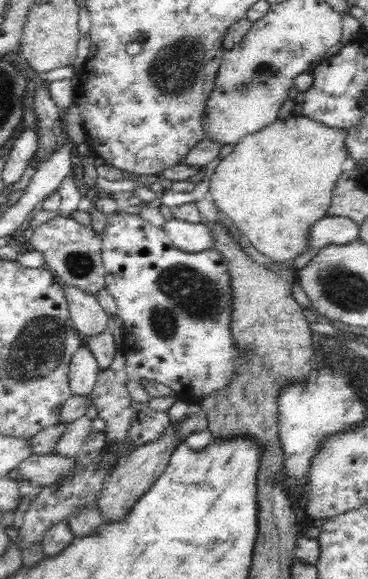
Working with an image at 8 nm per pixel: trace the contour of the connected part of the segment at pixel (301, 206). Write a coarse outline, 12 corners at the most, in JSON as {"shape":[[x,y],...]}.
{"shape":[[304,115],[246,135],[216,207],[292,267],[332,205],[346,129]]}

